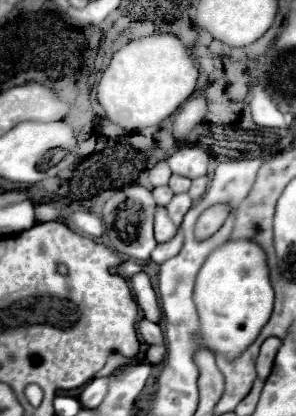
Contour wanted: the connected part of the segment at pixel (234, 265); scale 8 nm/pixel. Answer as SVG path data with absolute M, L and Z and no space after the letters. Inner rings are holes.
M230 239L216 247L206 263L202 265L198 277L196 277L196 287L194 287L194 303L200 315L200 327L202 333L210 345L212 351L222 353L226 359L238 357L252 341L258 337L260 329L268 323L274 307L274 289L270 283L270 267L266 261L264 249L256 245L256 241L244 241L244 239Z

